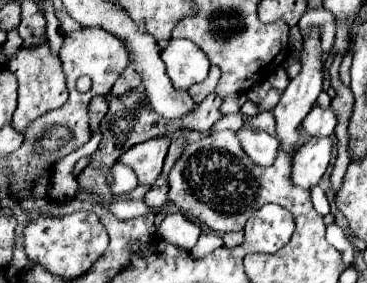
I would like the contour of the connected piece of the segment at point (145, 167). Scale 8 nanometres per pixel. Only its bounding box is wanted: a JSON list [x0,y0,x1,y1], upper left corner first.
[119,138,169,186]

